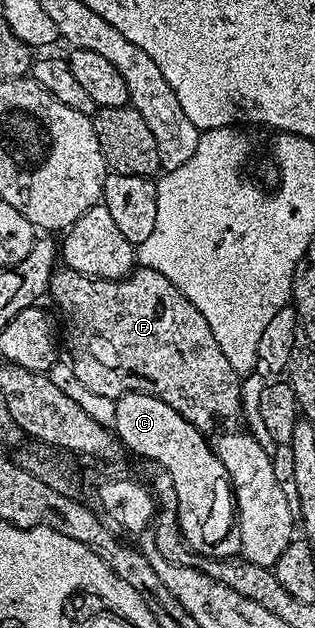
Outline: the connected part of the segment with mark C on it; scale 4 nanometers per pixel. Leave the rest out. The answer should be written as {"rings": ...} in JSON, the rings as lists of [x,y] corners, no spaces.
{"rings":[[[122,394],[114,399],[115,416],[113,429],[116,438],[123,443],[128,451],[140,454],[140,459],[155,462],[168,470],[173,478],[173,486],[177,492],[177,516],[180,532],[187,545],[195,552],[211,558],[233,558],[240,553],[238,541],[223,542],[232,537],[237,526],[237,511],[235,508],[235,491],[232,490],[227,477],[225,464],[215,454],[212,443],[206,442],[204,431],[199,430],[189,420],[185,420],[176,410],[169,408],[165,400],[154,398],[148,394]]]}

